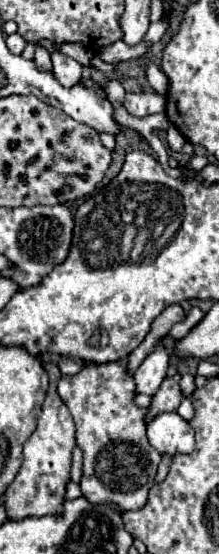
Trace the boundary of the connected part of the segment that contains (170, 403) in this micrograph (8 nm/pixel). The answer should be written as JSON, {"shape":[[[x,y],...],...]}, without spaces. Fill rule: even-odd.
{"shape":[[[180,375],[166,377],[162,381],[160,389],[152,397],[152,403],[150,403],[148,413],[146,413],[146,421],[150,421],[150,417],[156,417],[158,413],[170,413],[170,411],[178,409],[180,401],[184,399],[184,395],[182,395],[182,391],[178,387],[178,381],[180,381]]]}

